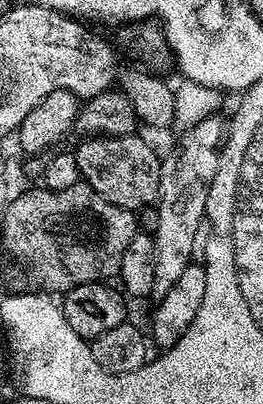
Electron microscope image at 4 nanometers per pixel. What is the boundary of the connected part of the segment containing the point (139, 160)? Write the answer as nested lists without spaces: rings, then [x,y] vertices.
[[[91,135],[73,149],[79,176],[97,195],[122,209],[138,211],[154,206],[159,200],[160,154],[154,153],[139,135],[105,137]]]

